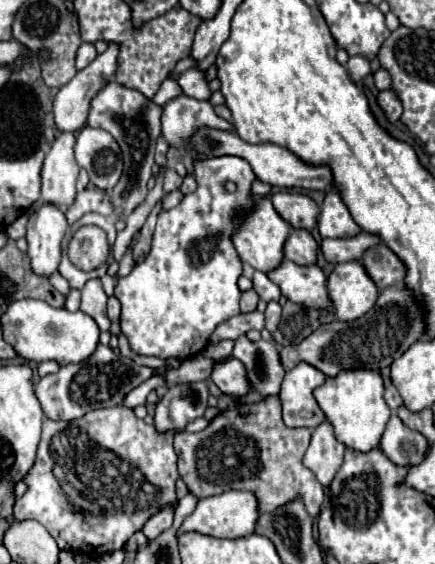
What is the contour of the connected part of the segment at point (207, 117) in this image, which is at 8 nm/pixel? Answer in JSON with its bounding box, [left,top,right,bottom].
[162,95,232,149]

